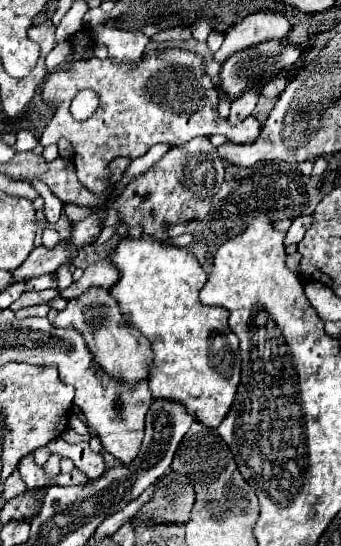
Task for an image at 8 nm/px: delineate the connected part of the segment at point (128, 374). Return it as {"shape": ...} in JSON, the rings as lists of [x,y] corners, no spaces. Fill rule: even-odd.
{"shape":[[[89,288],[87,292],[83,292],[79,298],[69,300],[67,308],[61,310],[53,322],[59,328],[77,328],[91,354],[95,356],[95,360],[99,362],[99,366],[111,374],[111,376],[121,376],[121,380],[129,380],[129,382],[137,382],[137,380],[145,380],[149,376],[149,360],[151,360],[151,350],[149,350],[149,340],[135,330],[133,326],[127,326],[121,318],[121,312],[117,308],[117,302],[109,296],[109,292],[105,288]],[[91,310],[97,310],[95,316],[91,316]]]}

